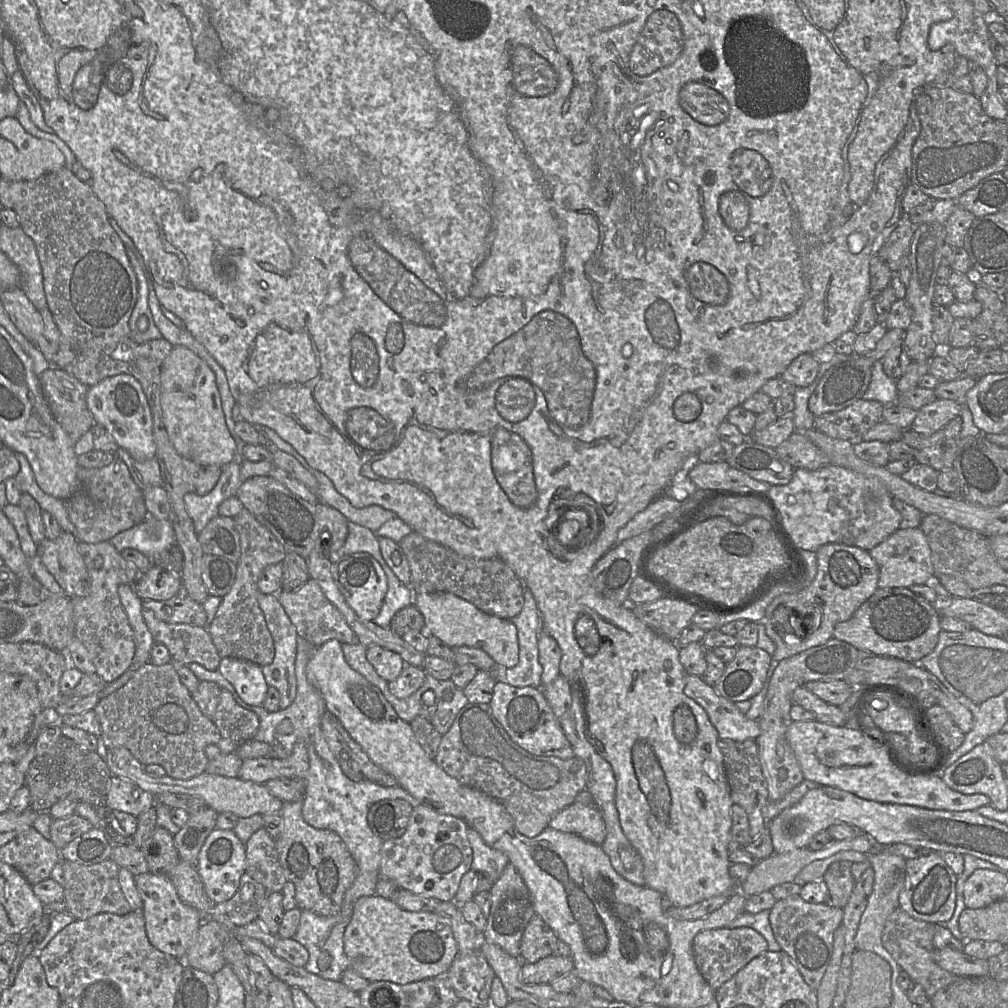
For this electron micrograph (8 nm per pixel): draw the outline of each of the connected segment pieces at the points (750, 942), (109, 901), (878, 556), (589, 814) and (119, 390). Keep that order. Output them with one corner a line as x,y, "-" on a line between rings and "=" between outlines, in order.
750,927
703,930
693,939
696,966
706,982
716,991
753,958
768,950
766,939
=
107,859
93,865
81,865
71,861
63,861
64,871
64,903
67,912
76,920
84,920
100,913
125,915
131,912
119,883
120,867
112,860
=
917,528
898,529
869,551
879,567
878,588
907,588
925,585
935,578
931,549
923,531
=
574,802
556,813
548,824
554,830
575,834
584,840
601,845
607,835
605,821
595,804
=
118,374
88,388
86,403
94,424
103,426
119,449
126,450
136,460
156,458
151,410
140,383
133,376

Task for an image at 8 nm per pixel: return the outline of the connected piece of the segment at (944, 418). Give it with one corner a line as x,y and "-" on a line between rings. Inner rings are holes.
937,398
918,410
910,428
923,434
935,433
954,418
961,416
962,406
953,400

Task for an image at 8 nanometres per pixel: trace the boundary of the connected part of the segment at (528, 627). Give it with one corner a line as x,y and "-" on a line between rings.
524,586
524,604
511,620
517,629
519,661
504,673
504,682
522,688
541,688
543,668
538,657
538,638
542,631
542,617
531,590

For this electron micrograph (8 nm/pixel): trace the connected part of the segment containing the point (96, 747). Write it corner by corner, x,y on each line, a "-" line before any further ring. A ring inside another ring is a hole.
151,663
142,665
135,670
123,687
101,699
93,711
100,725
100,737
69,726
62,726
62,736
97,754
101,754
102,743
106,749
124,747
143,766
159,765
166,771
166,776
176,780
188,780
205,772
209,761
205,748
211,744
216,745
221,739
217,727
202,714
187,688
181,683
171,663
161,666

